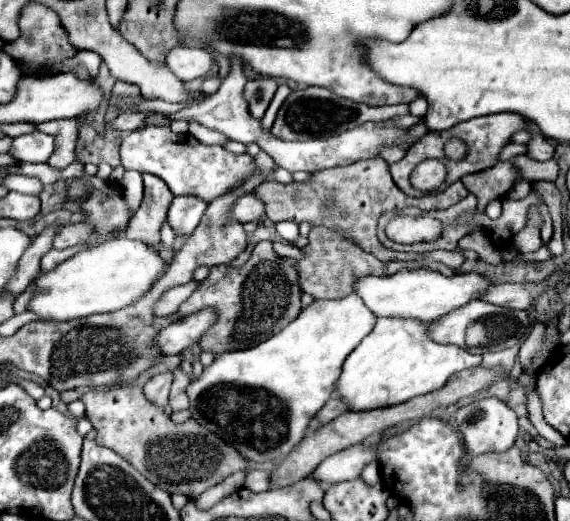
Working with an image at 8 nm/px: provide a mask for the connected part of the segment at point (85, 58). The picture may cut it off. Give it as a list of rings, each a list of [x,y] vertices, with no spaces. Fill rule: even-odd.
[[[81,50],[71,59],[66,59],[62,62],[62,69],[64,72],[75,67],[85,68],[90,77],[94,79],[99,71],[102,60],[98,54],[92,51]]]

